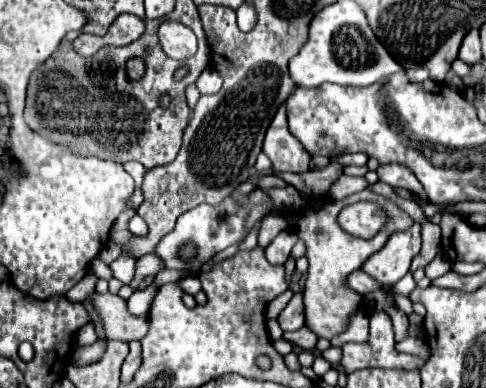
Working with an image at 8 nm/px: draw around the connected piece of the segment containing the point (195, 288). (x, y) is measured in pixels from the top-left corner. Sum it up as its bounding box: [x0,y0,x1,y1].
[180,276,202,296]

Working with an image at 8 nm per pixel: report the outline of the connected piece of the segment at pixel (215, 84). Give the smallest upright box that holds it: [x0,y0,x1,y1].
[196,66,222,94]

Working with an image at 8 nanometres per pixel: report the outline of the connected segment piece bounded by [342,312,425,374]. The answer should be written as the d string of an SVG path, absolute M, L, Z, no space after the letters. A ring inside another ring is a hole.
M374 312L370 316L370 336L366 342L348 342L342 346L342 364L346 372L362 368L421 369L425 361L396 350L392 320L384 312Z

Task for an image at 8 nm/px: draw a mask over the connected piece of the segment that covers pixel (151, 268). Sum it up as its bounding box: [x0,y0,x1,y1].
[130,254,158,292]

